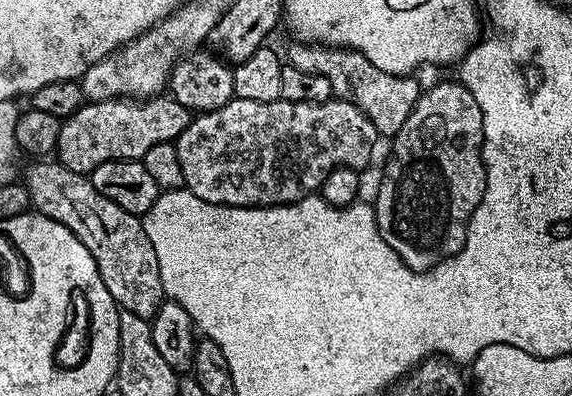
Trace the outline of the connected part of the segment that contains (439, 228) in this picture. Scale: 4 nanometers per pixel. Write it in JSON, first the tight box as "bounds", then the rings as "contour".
{"bounds":[375,80,485,269],"contour":[[[460,80],[441,81],[438,85],[433,85],[424,90],[421,98],[415,103],[415,107],[411,111],[411,115],[407,115],[407,123],[403,123],[403,127],[399,127],[399,131],[392,138],[392,149],[390,151],[389,162],[386,165],[386,173],[383,175],[382,187],[379,189],[379,195],[375,204],[375,212],[377,215],[377,226],[383,235],[383,239],[387,239],[387,247],[391,247],[391,251],[395,251],[399,255],[399,259],[403,259],[403,263],[412,269],[431,269],[434,265],[438,265],[447,257],[452,257],[458,253],[463,247],[465,236],[467,235],[467,227],[469,226],[469,216],[475,211],[475,207],[479,207],[479,203],[483,199],[483,191],[485,190],[485,164],[481,158],[481,144],[483,143],[483,111],[479,107],[479,103],[475,103],[475,95],[471,95],[471,91],[467,91],[467,87],[462,85]]]}

